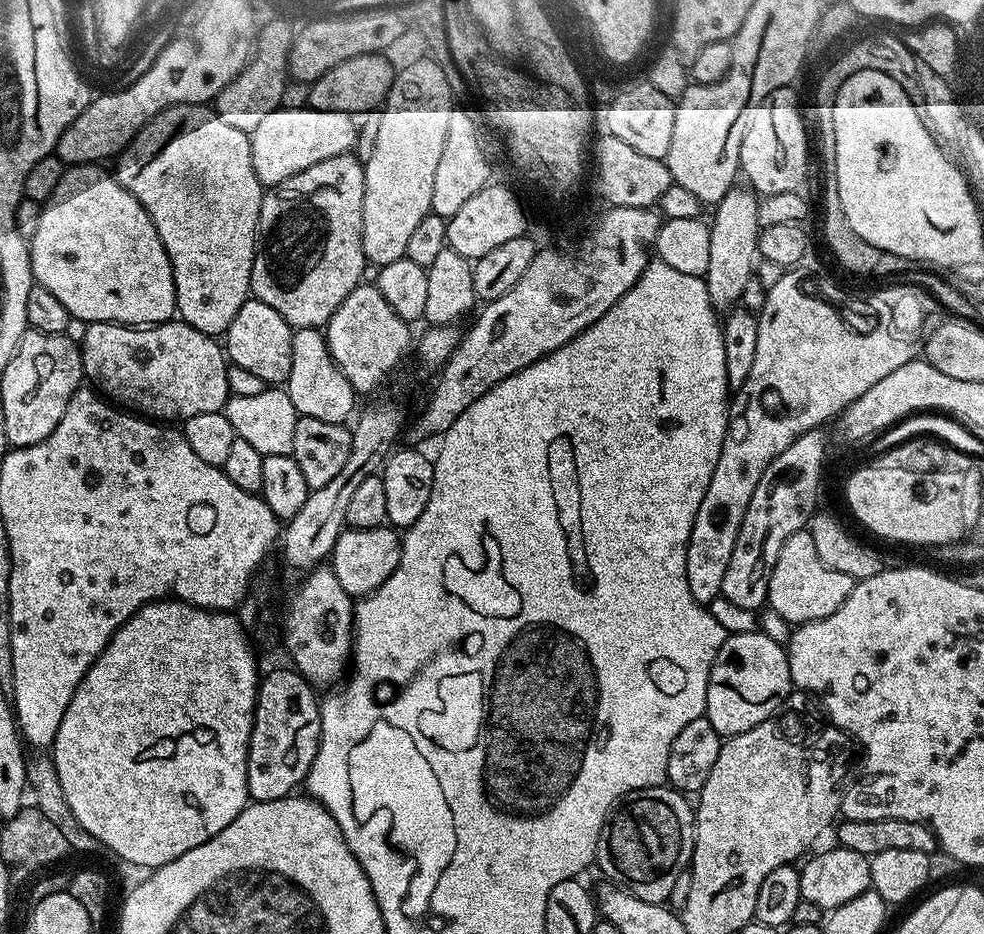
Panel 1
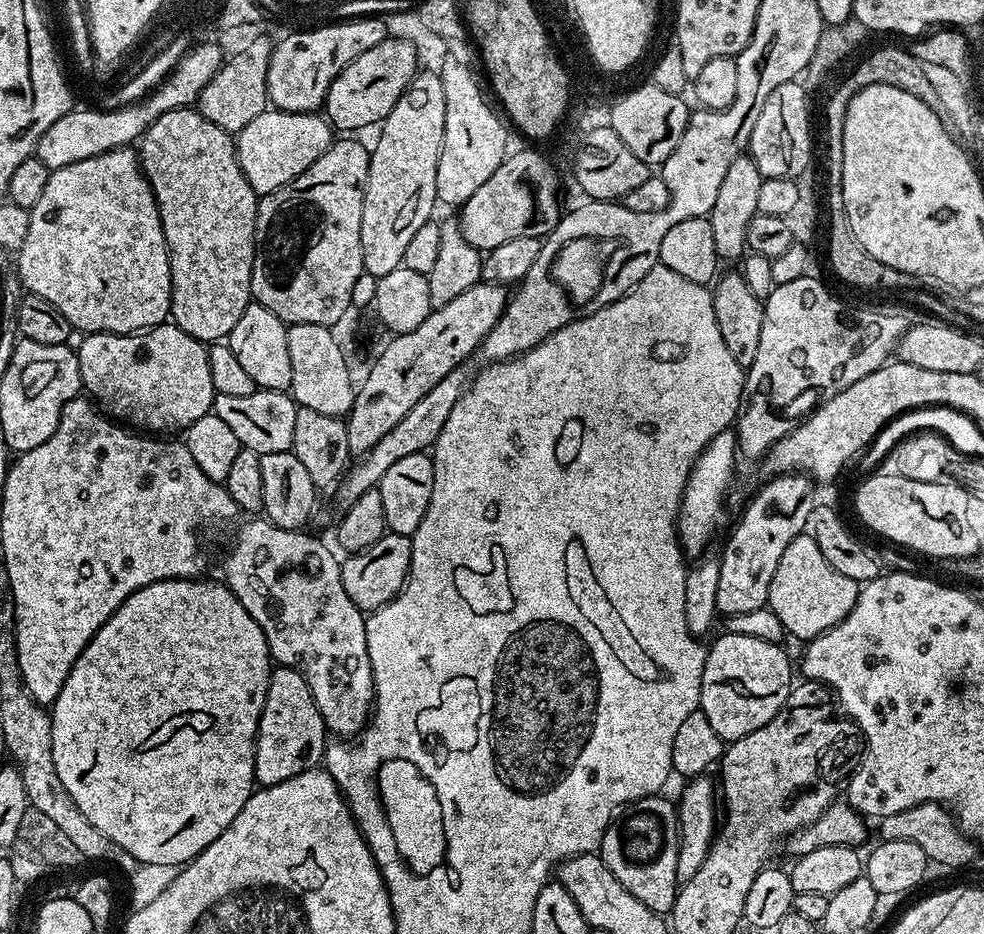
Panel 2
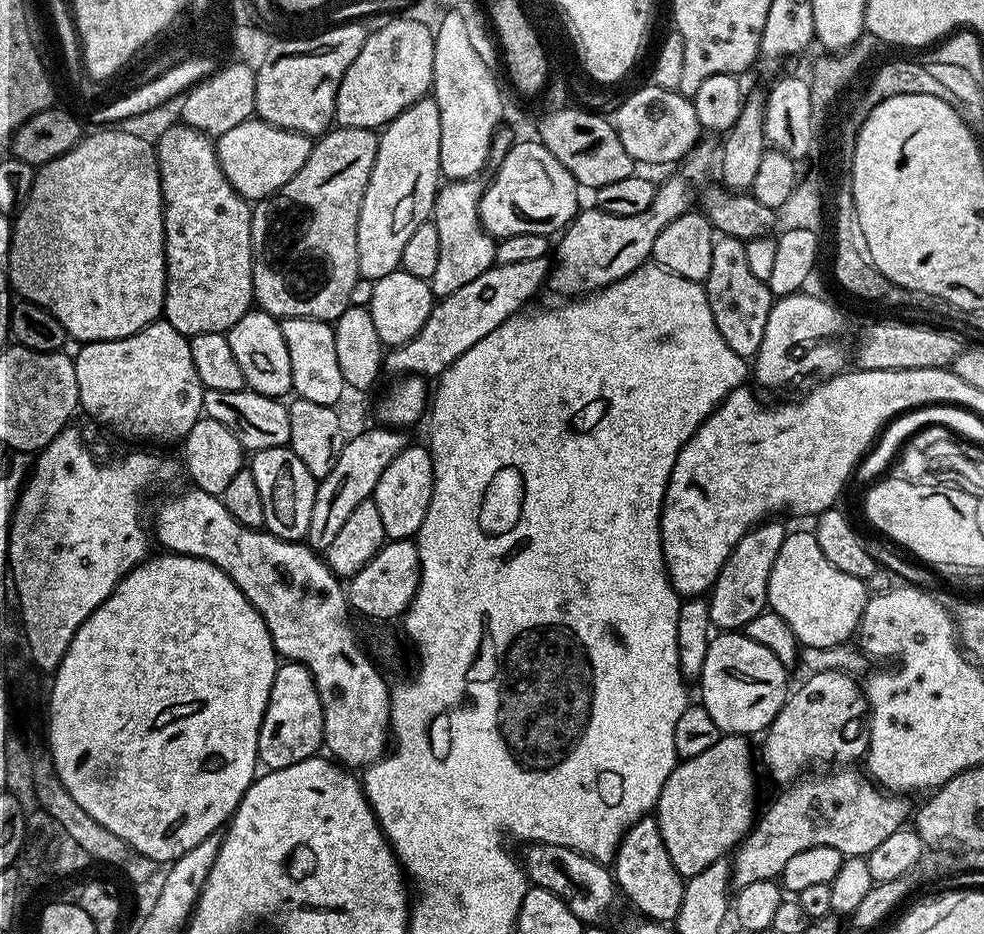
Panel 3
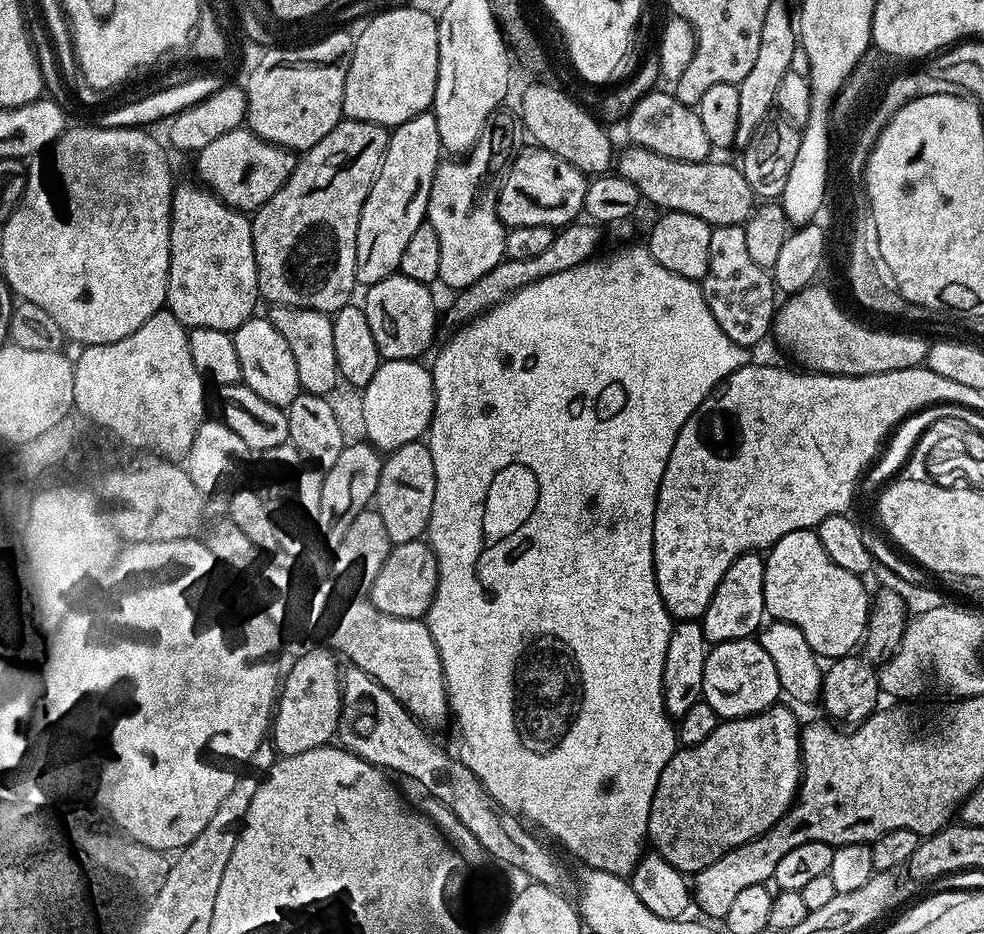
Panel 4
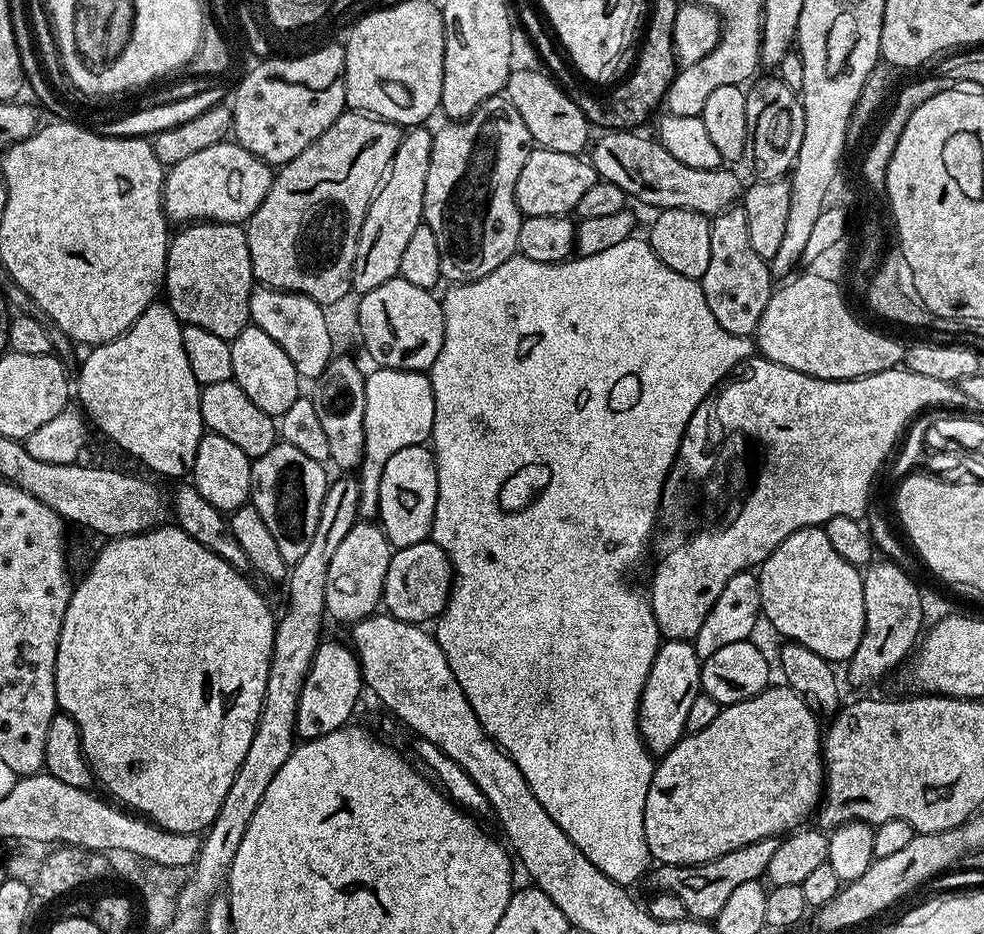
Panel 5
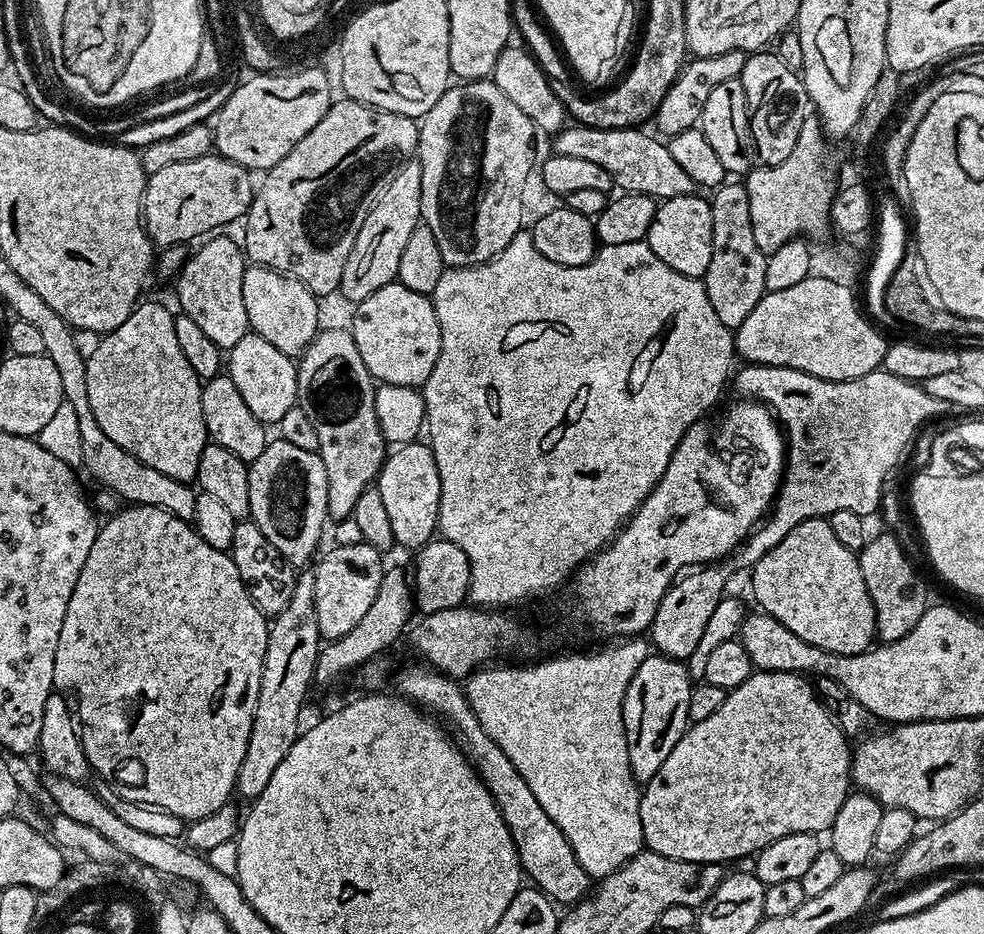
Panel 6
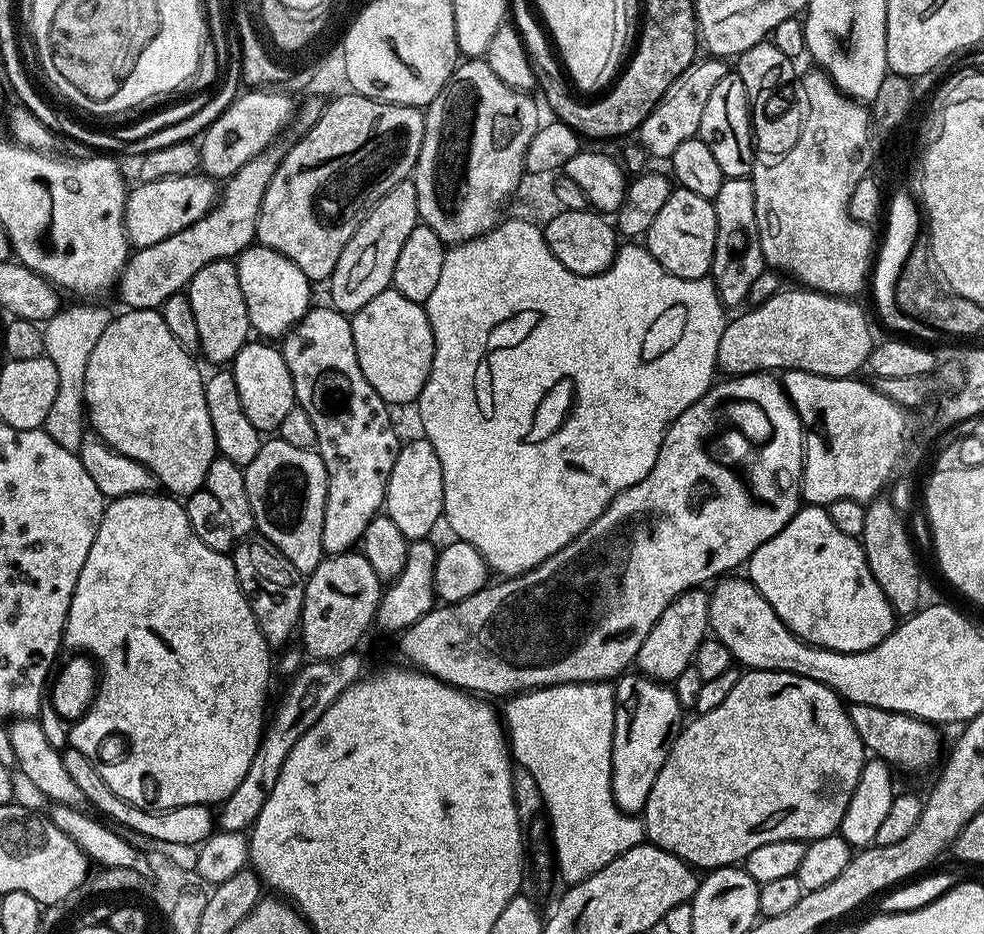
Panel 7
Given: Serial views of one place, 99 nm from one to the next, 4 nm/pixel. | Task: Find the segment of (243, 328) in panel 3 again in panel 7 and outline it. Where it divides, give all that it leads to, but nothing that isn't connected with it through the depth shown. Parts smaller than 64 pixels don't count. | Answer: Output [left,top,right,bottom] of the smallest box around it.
[230,342,297,434]

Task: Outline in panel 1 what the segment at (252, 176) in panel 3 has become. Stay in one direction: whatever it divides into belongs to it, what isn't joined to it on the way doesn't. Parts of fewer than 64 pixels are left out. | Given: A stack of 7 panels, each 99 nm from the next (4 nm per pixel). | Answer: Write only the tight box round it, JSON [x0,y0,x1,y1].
[250,106,357,186]

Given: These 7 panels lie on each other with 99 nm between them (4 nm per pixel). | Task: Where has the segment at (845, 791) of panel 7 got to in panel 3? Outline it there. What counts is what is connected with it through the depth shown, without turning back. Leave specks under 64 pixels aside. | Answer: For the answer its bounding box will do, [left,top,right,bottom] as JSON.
[654,735,756,878]

